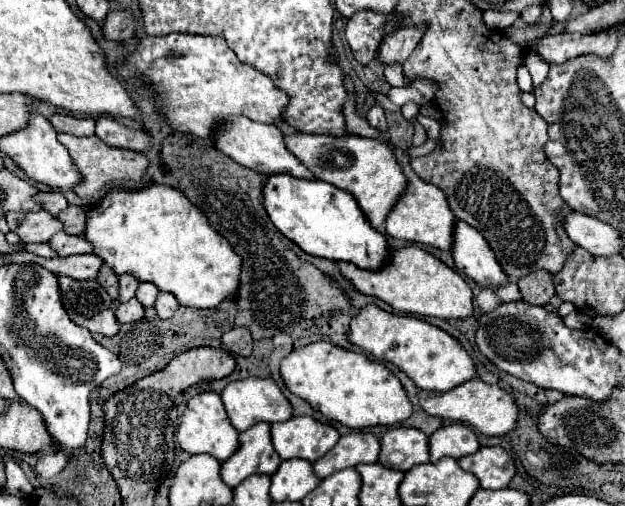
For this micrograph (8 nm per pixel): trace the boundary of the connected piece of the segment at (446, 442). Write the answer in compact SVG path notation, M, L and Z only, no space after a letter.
M462 423L446 425L430 437L430 463L436 463L444 455L462 459L478 449L480 449L478 437L470 427Z

